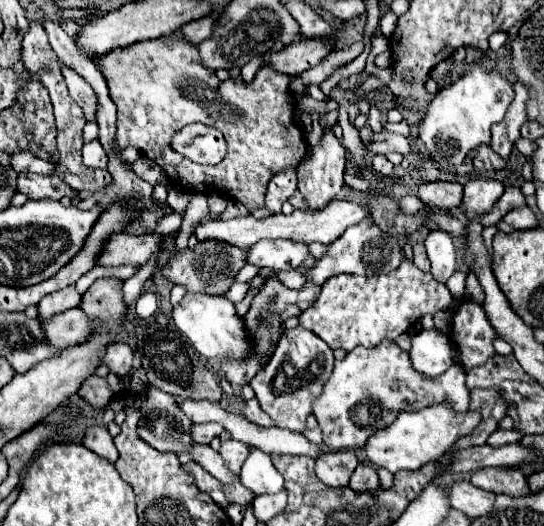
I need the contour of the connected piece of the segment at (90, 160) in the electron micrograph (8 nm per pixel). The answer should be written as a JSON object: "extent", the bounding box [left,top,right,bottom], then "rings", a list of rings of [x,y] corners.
{"extent":[84,140,108,168],"rings":[[[92,140],[92,142],[84,144],[84,164],[94,166],[94,168],[106,168],[108,156],[106,156],[106,150],[102,148],[100,140]]]}

